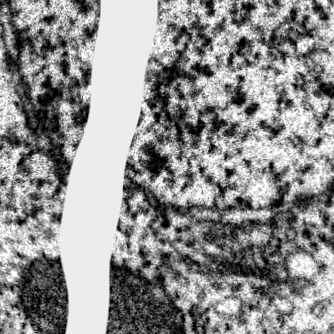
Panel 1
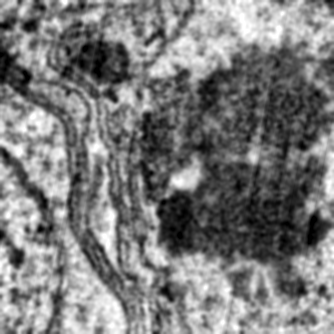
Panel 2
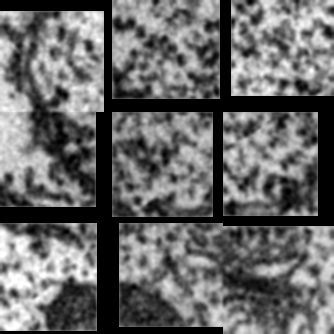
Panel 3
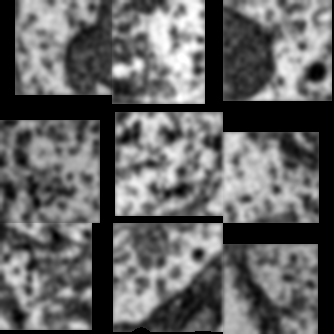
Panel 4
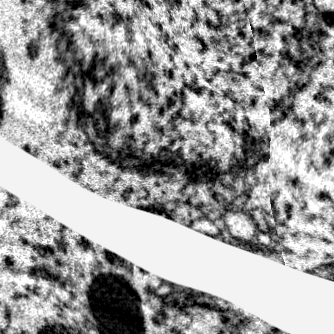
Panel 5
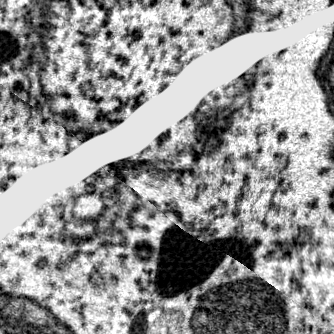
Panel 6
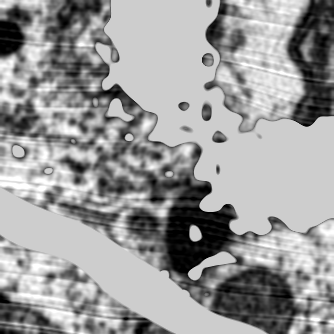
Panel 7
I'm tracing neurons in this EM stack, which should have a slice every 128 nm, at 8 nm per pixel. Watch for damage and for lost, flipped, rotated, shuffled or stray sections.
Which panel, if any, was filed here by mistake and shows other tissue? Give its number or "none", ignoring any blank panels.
2

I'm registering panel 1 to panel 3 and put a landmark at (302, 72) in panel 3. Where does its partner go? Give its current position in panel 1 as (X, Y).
(314, 53)

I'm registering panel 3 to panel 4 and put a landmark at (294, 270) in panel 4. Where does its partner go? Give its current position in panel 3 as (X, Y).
(91, 79)

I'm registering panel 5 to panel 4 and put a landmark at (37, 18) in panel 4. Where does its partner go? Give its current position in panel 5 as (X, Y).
(3, 307)

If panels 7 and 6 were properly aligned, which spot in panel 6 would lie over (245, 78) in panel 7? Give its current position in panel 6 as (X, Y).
(260, 112)

